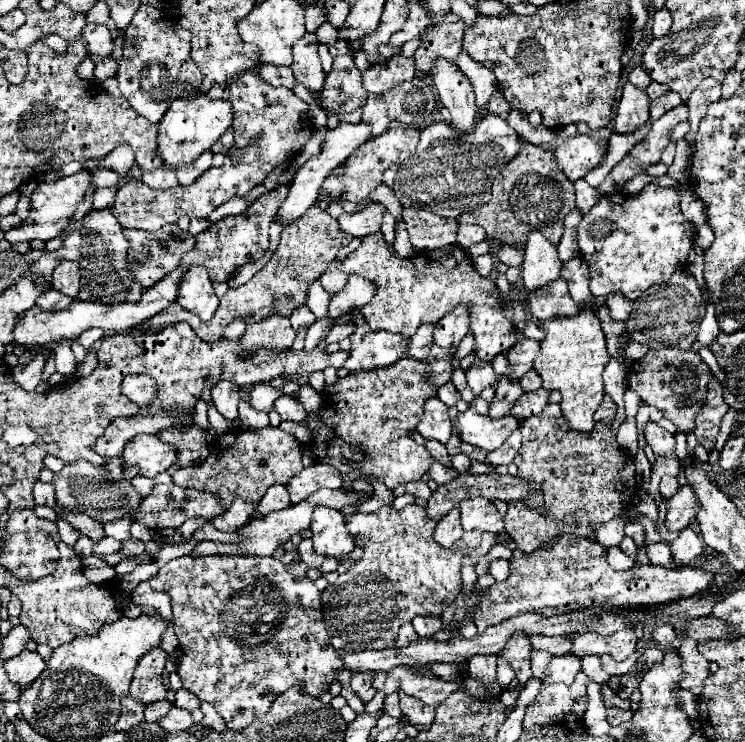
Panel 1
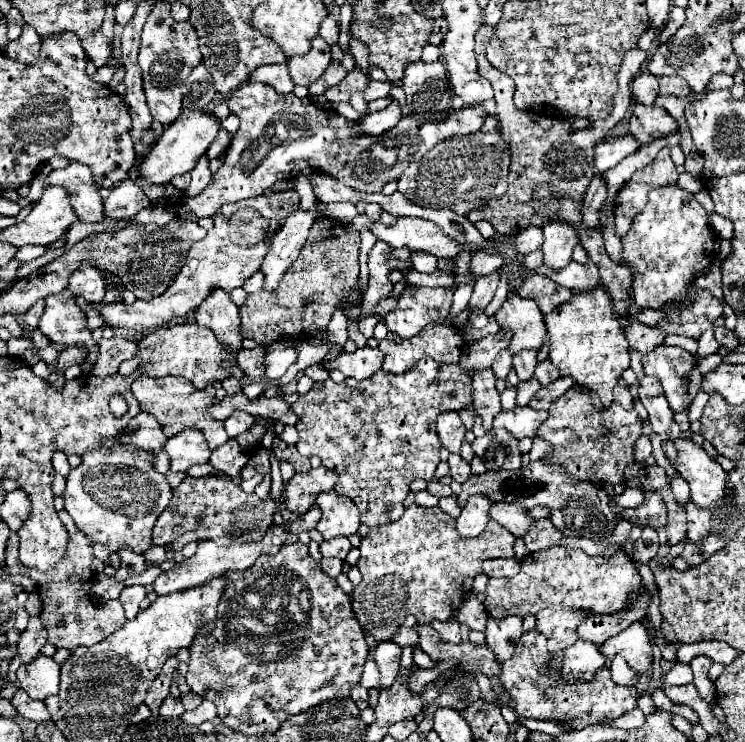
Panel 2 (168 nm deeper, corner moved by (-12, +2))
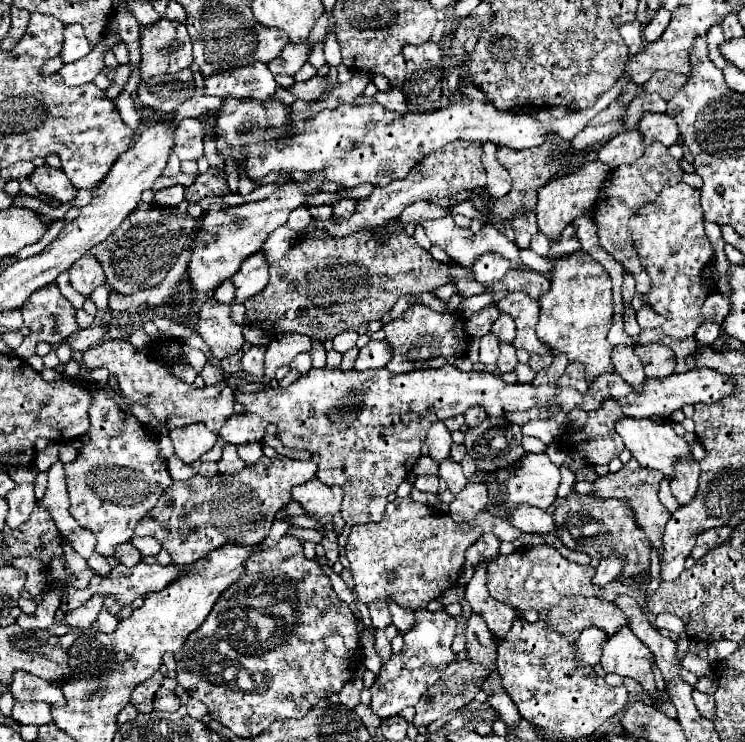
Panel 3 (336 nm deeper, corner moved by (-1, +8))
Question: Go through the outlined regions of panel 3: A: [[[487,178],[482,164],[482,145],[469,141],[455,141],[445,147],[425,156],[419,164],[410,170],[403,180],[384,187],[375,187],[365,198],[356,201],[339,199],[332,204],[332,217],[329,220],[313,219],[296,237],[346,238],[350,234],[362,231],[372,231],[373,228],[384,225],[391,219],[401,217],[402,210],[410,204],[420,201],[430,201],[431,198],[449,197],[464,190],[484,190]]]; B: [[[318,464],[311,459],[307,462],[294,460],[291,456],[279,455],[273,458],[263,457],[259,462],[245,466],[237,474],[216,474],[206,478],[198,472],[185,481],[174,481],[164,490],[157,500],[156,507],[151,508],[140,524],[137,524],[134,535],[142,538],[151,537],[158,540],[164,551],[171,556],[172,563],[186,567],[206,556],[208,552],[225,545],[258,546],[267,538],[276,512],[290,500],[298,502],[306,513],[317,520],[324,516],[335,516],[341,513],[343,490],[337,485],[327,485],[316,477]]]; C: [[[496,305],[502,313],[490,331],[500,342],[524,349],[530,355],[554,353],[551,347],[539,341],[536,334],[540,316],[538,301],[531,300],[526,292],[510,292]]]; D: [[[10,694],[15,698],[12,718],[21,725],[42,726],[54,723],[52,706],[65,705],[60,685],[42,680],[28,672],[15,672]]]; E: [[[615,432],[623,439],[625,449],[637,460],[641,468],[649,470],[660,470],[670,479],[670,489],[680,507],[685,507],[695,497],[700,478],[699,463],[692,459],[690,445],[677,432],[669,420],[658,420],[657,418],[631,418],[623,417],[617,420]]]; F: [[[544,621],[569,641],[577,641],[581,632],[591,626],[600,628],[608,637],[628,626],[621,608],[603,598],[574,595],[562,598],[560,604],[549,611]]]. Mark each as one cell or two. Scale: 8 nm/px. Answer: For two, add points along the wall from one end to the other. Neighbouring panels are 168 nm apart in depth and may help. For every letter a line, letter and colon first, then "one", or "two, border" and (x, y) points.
A: two, border (358, 201), (354, 210), (347, 218), (332, 217)
B: two, border (315, 477), (295, 485), (290, 491), (292, 499)
C: two, border (502, 313), (506, 313), (515, 324), (512, 345)
D: two, border (15, 701), (39, 700), (45, 701), (51, 706)
E: two, border (691, 459), (682, 458), (675, 465), (671, 479)
F: one

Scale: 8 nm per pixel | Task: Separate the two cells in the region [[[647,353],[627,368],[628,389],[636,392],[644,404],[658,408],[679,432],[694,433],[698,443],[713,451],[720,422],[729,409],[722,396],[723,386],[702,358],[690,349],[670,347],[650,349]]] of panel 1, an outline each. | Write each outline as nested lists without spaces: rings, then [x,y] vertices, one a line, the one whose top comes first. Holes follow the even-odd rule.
[[[670,347],[650,349],[647,353],[627,368],[628,389],[636,392],[644,404],[658,408],[679,432],[693,433],[693,420],[705,402],[707,386],[713,378],[710,368],[690,349]]]
[[[715,377],[709,381],[705,402],[701,404],[701,410],[693,420],[693,433],[696,435],[698,443],[709,452],[715,448],[720,422],[729,409],[729,405],[722,396],[723,386],[718,382]]]

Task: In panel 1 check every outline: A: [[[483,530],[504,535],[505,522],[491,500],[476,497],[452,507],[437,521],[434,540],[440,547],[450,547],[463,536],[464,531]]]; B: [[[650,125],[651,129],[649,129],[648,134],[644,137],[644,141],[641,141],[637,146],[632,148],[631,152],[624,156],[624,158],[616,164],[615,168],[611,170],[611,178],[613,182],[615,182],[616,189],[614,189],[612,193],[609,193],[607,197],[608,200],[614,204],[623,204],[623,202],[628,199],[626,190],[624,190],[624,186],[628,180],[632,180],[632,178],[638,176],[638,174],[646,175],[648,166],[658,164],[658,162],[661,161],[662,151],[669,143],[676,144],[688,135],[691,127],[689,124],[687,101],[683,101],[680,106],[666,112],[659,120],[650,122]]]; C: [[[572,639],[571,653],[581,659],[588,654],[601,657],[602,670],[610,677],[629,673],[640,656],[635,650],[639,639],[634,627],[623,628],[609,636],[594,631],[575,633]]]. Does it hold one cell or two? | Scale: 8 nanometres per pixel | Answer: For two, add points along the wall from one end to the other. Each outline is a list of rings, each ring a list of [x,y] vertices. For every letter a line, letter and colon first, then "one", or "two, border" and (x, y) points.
A: two, border (460, 505), (459, 520), (461, 527), (465, 530)
B: two, border (688, 121), (679, 122), (669, 132), (668, 139), (670, 142)
C: two, border (635, 651), (621, 660), (613, 659), (608, 654), (600, 656)

